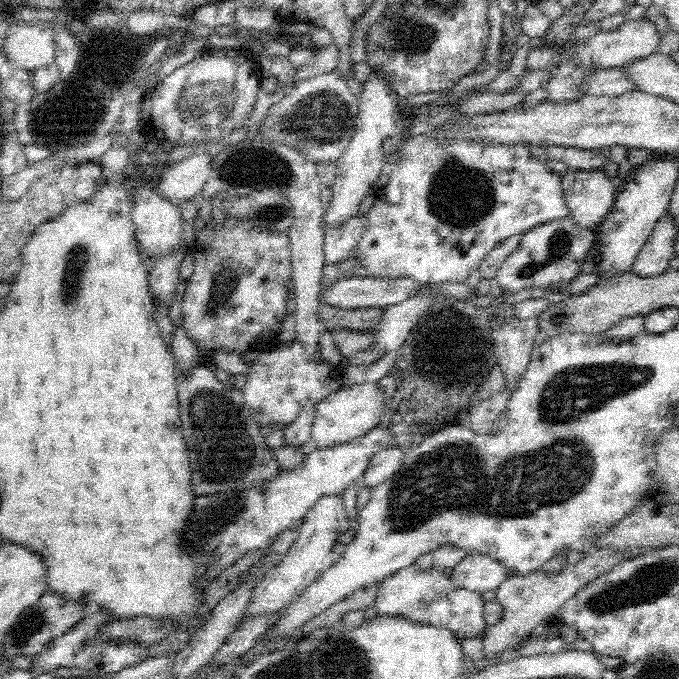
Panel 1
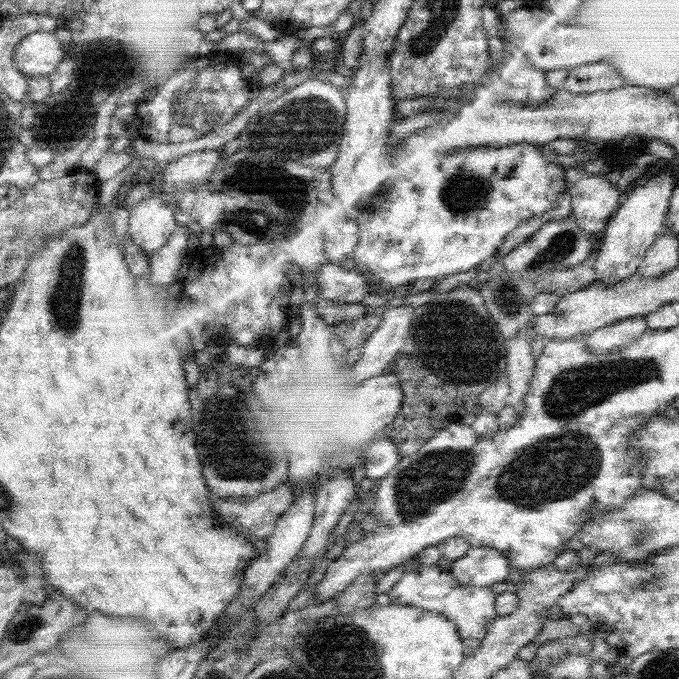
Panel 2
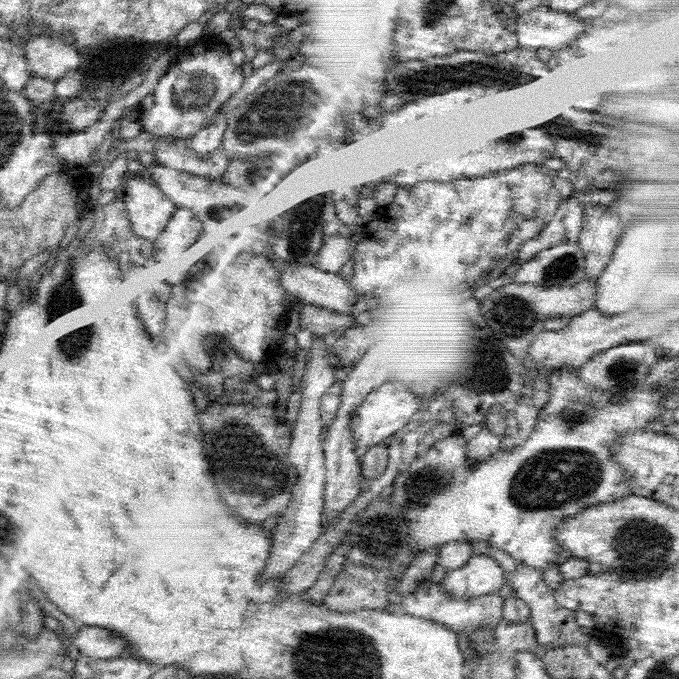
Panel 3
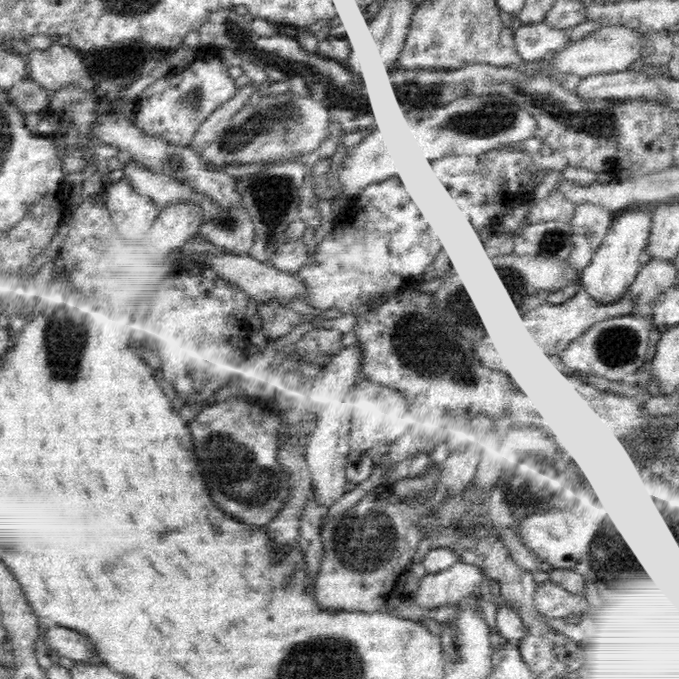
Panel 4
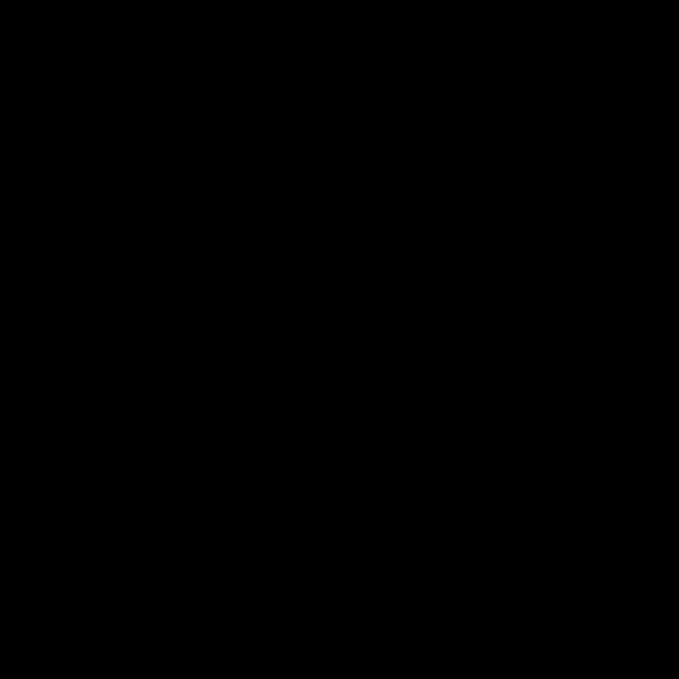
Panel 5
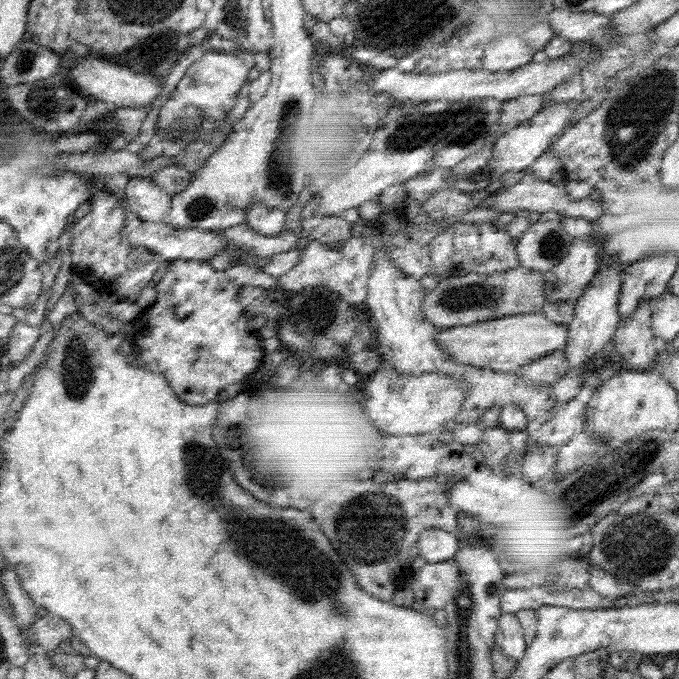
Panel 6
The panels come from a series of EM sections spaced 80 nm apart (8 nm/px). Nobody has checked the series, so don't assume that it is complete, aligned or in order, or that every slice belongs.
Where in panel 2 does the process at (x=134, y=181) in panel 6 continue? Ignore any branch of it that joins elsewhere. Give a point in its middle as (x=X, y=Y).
(x=151, y=223)

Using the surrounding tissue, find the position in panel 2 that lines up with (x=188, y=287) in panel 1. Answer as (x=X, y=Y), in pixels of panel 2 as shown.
(x=182, y=293)

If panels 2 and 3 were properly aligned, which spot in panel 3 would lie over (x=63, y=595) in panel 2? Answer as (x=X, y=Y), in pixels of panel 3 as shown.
(x=67, y=607)

